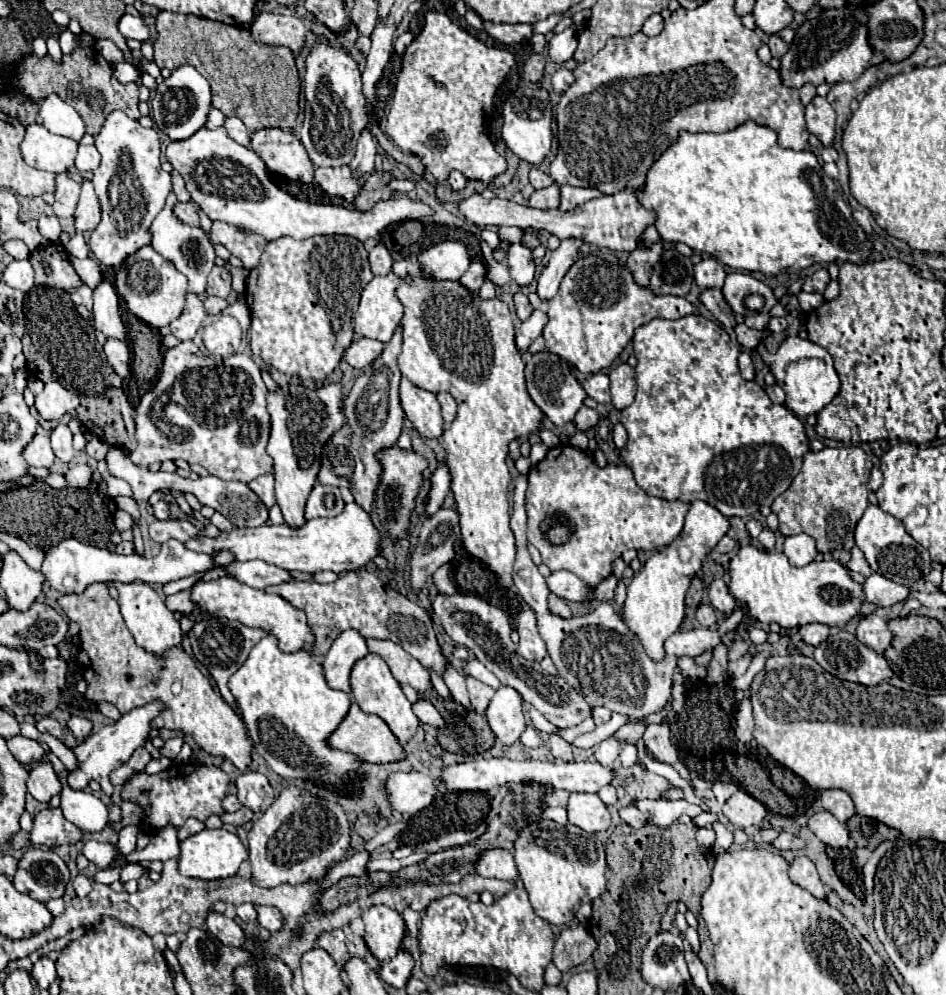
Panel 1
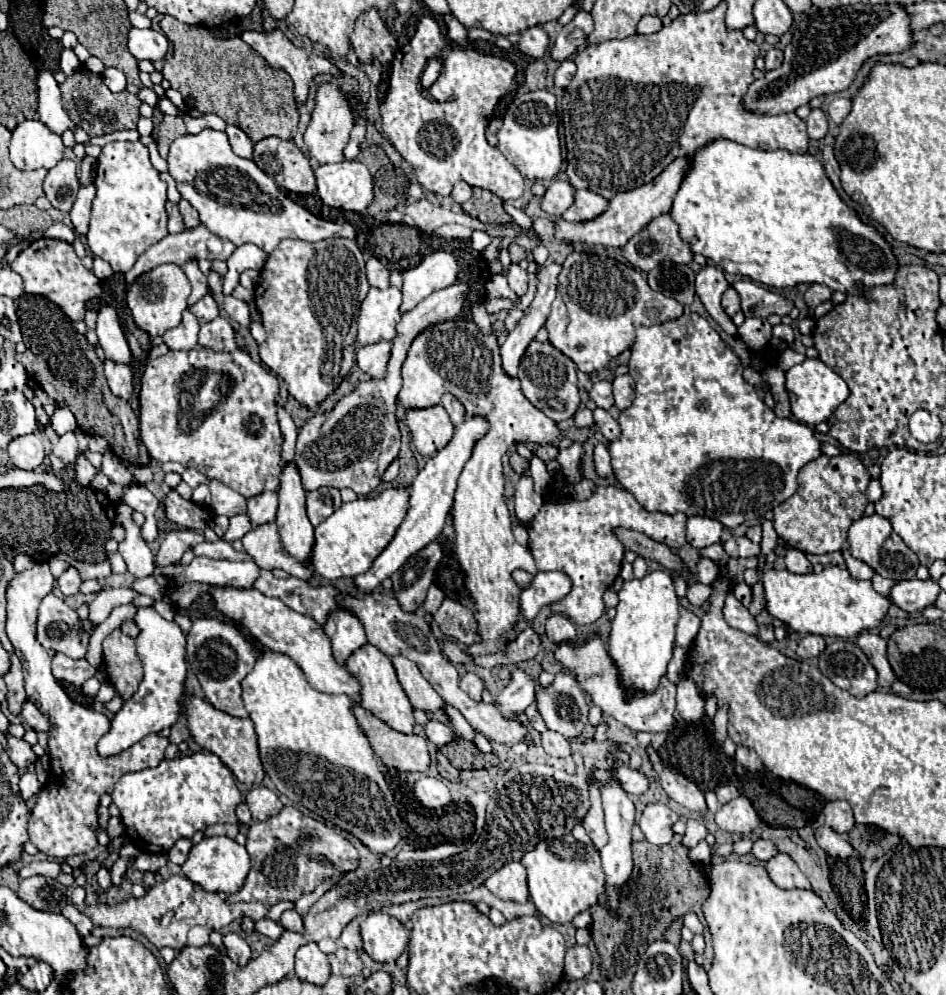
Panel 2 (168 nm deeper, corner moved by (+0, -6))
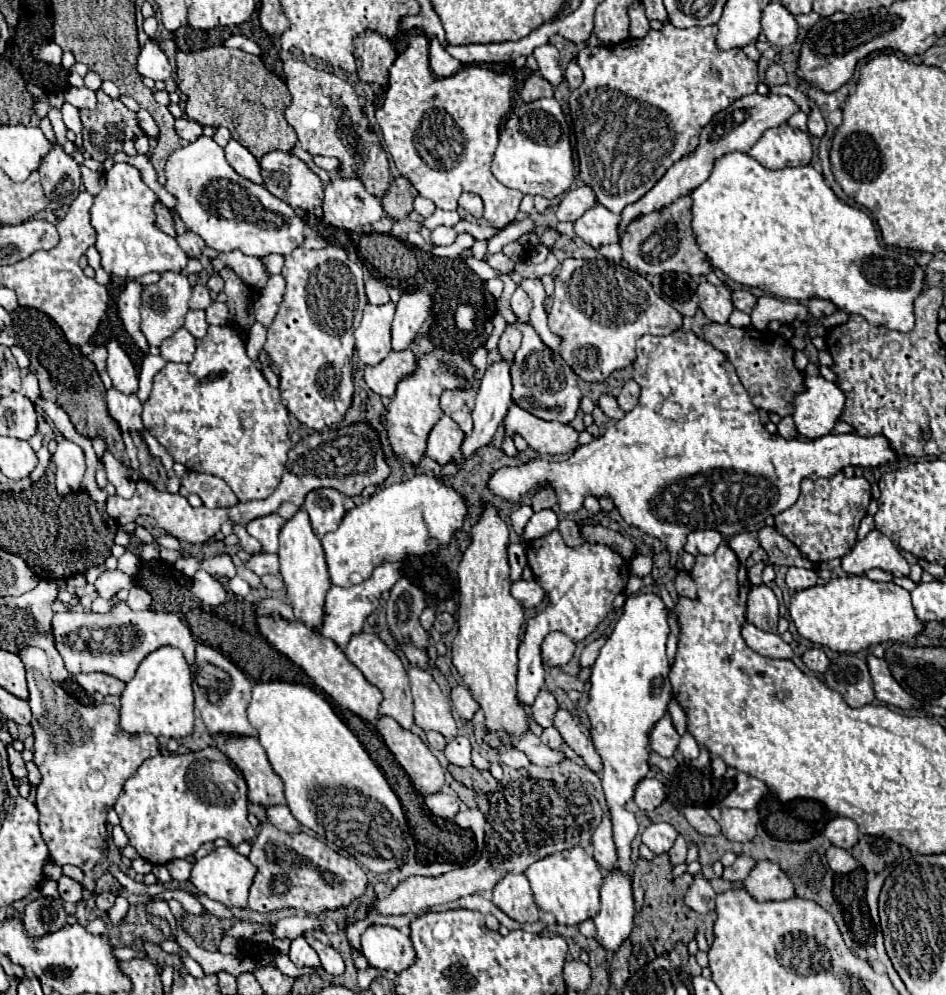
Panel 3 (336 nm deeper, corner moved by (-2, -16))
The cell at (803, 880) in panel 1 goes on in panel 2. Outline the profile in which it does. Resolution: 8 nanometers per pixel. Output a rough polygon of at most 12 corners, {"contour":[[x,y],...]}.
{"contour":[[787,854],[767,860],[771,882],[779,888],[809,890],[805,874]]}

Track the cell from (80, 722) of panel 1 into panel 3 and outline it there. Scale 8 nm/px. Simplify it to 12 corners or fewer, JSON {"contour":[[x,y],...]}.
{"contour":[[19,650],[29,684],[39,830],[85,874],[107,812],[151,756],[113,704],[81,706]]}

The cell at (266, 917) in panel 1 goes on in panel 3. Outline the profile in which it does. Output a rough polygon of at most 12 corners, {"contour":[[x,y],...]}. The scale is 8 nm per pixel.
{"contour":[[303,934],[309,946],[319,954],[321,966],[329,974],[343,974],[345,964],[339,952]]}

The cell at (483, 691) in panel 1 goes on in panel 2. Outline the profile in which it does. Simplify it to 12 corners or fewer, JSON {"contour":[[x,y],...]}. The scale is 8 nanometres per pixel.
{"contour":[[475,674],[459,680],[461,690],[475,702],[481,700],[483,680]]}

